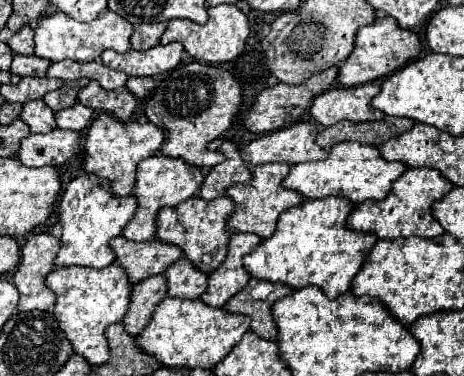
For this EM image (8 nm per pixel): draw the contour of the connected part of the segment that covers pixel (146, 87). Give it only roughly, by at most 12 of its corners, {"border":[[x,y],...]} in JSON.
{"border":[[130,78],[126,88],[136,98],[148,98],[154,80]]}

